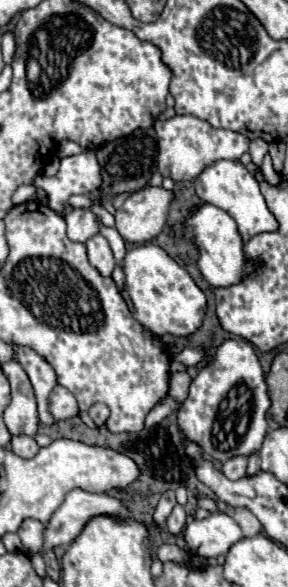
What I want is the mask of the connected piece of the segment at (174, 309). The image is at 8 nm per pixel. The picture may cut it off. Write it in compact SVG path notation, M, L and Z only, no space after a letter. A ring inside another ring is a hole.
M152 242L136 244L126 252L122 270L126 274L126 290L134 304L134 318L142 326L160 336L170 334L176 338L192 336L202 326L206 296L192 276L174 258L170 258L166 250Z

